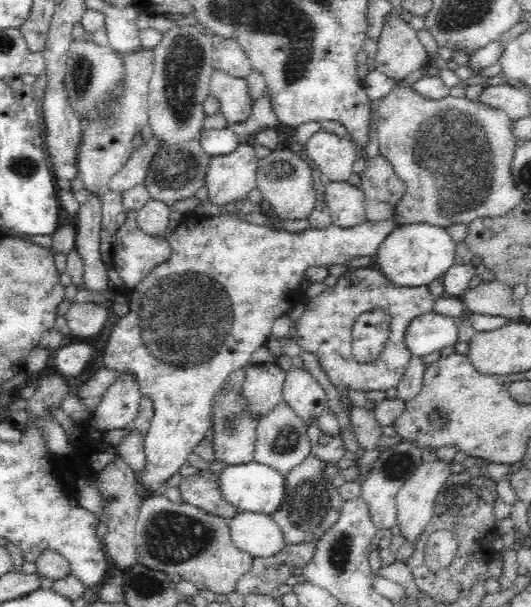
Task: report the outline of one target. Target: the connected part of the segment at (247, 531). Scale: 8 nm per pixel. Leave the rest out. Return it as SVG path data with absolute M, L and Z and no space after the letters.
M240 511L228 520L228 526L232 543L253 557L274 556L284 548L284 533L270 515Z

